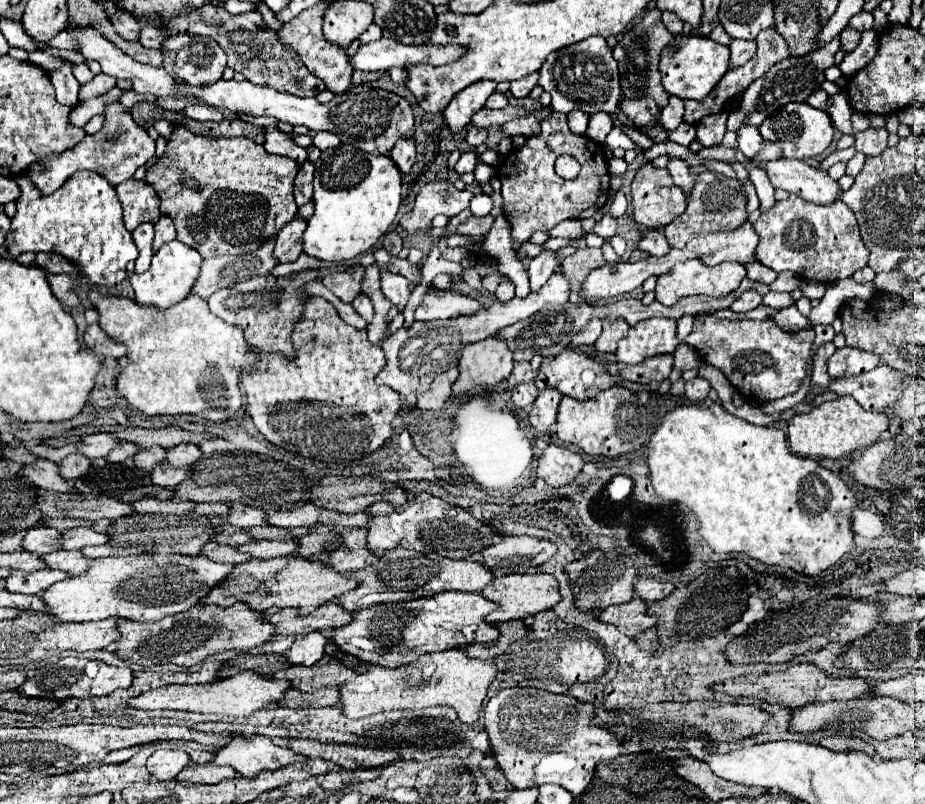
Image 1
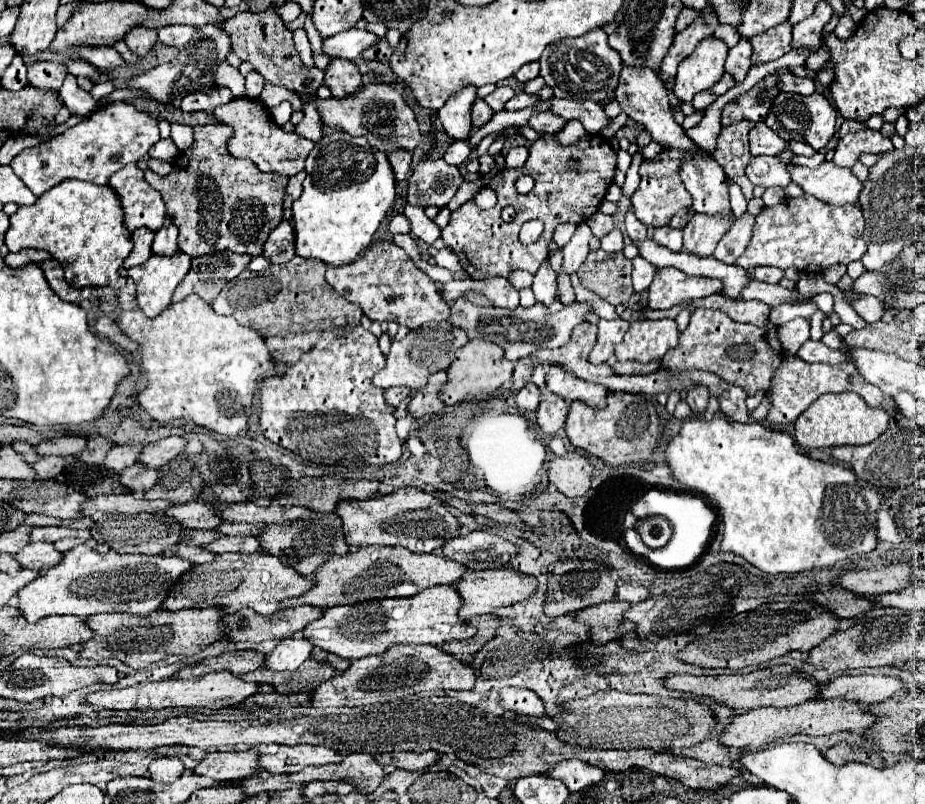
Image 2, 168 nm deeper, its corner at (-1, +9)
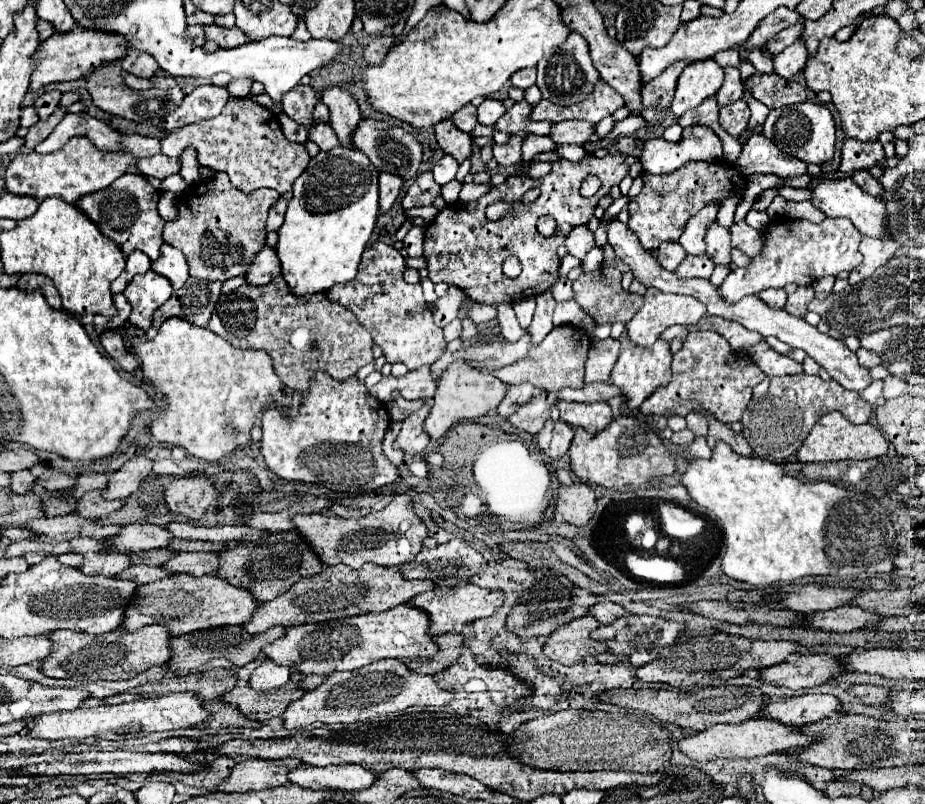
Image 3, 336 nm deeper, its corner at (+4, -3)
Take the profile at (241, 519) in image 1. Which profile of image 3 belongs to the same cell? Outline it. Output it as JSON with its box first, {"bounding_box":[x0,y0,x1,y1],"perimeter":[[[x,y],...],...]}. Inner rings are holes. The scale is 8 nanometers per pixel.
{"bounding_box":[111,524,173,552],"perimeter":[[[129,524],[115,536],[111,552],[143,552],[153,548],[165,548],[173,540],[165,526],[155,524]]]}

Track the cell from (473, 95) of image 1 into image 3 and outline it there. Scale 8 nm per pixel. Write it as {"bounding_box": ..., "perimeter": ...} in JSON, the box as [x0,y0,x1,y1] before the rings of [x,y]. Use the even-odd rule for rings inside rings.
{"bounding_box":[435,118,473,162],"perimeter":[[[445,118],[439,124],[435,124],[435,136],[441,146],[441,150],[449,156],[453,156],[457,162],[463,162],[465,158],[471,156],[471,146],[473,138],[467,132],[461,132],[455,124],[453,118]]]}

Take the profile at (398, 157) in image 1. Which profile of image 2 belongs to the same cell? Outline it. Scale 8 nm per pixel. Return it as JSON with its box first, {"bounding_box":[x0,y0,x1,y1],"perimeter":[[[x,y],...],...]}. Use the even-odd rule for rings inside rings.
{"bounding_box":[388,150,412,182],"perimeter":[[[396,150],[394,154],[390,154],[390,156],[388,156],[388,162],[392,164],[392,170],[394,170],[396,182],[406,180],[406,176],[408,176],[408,172],[410,172],[412,154],[410,154],[410,152],[406,152],[406,150]]]}

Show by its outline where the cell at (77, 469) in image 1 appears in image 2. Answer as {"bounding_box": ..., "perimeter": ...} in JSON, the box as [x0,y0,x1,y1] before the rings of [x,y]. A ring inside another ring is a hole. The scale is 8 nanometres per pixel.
{"bounding_box":[32,456,64,478],"perimeter":[[[42,456],[32,468],[38,478],[54,478],[64,470],[64,458],[62,456]]]}

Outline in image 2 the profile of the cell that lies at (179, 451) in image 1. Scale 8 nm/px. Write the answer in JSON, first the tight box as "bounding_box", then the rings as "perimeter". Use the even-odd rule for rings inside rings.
{"bounding_box":[138,436,186,468],"perimeter":[[[168,436],[164,440],[152,442],[142,448],[138,462],[148,468],[160,468],[160,466],[168,464],[172,458],[176,458],[184,444],[186,444],[186,440],[180,436]]]}

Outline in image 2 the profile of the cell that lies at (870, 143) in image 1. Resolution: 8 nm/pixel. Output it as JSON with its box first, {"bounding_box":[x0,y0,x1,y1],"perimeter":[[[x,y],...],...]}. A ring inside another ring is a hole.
{"bounding_box":[834,120,894,166],"perimeter":[[[844,120],[840,126],[840,140],[836,144],[834,152],[834,164],[836,166],[854,166],[864,152],[872,154],[884,154],[888,150],[894,150],[890,138],[884,138],[880,132],[866,128],[864,124],[858,124],[854,120]]]}

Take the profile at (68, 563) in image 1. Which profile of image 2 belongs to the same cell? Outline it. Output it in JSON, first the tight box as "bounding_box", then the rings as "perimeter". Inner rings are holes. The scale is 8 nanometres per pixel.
{"bounding_box":[14,542,62,570],"perimeter":[[[34,542],[24,546],[18,554],[14,554],[14,560],[22,564],[22,568],[46,570],[62,560],[62,552],[56,552],[54,546],[48,542]]]}

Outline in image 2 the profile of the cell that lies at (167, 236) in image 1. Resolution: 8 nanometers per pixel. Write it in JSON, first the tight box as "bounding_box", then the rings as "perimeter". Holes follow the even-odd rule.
{"bounding_box":[152,220,178,256],"perimeter":[[[164,220],[164,226],[156,232],[152,250],[160,256],[174,256],[178,252],[178,228],[170,220]]]}

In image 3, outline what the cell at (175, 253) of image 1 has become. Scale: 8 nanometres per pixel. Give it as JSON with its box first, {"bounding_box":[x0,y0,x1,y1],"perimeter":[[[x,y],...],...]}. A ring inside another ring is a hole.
{"bounding_box":[123,270,173,330],"perimeter":[[[149,270],[145,274],[135,276],[123,290],[123,296],[129,300],[133,308],[129,322],[141,330],[147,330],[151,326],[153,312],[163,302],[167,302],[171,294],[173,294],[171,284],[157,272]]]}

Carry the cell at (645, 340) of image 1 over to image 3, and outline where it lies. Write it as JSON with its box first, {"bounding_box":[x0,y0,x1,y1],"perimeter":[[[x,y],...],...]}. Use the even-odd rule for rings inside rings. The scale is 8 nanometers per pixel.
{"bounding_box":[611,340,671,408],"perimeter":[[[657,340],[653,346],[629,346],[623,348],[619,354],[619,360],[615,362],[611,370],[611,382],[623,390],[623,396],[627,398],[629,408],[639,408],[645,398],[649,398],[655,388],[671,382],[671,350],[669,342]]]}

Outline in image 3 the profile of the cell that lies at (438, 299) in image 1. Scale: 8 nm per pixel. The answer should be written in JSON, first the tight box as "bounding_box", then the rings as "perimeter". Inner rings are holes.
{"bounding_box":[327,242,447,370],"perimeter":[[[375,242],[367,246],[367,252],[363,252],[355,280],[331,288],[327,298],[349,308],[361,320],[361,326],[367,328],[373,342],[383,348],[387,362],[403,362],[409,370],[413,370],[433,364],[447,342],[443,330],[433,322],[433,312],[423,298],[421,284],[407,284],[403,280],[405,268],[403,256],[393,246]]]}

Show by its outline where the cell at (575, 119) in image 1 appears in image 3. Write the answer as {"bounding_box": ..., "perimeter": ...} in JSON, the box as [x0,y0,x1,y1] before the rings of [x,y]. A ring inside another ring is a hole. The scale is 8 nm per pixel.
{"bounding_box":[555,144,587,162],"perimeter":[[[561,144],[561,146],[555,148],[555,152],[557,152],[559,156],[563,156],[563,158],[571,160],[571,162],[579,162],[579,160],[587,154],[581,144]]]}

